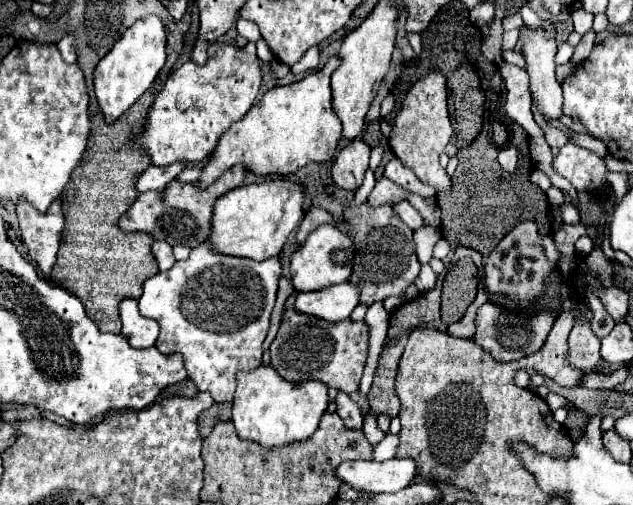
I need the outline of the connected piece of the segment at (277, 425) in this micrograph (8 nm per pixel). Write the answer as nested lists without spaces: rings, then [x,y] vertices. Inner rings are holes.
[[[260,366],[252,372],[240,372],[234,392],[232,424],[240,440],[250,440],[264,448],[280,448],[312,438],[322,414],[328,408],[328,386],[310,380],[304,384],[286,382],[274,368]]]

